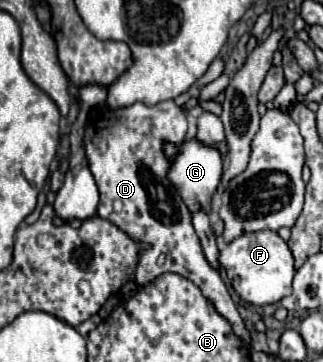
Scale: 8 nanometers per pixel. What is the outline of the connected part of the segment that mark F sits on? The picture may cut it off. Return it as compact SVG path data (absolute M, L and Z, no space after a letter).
M262 230L262 232L238 236L238 240L230 242L224 250L220 250L220 264L226 270L238 296L250 304L256 306L276 304L284 296L292 294L294 256L288 244L278 236L278 232Z

